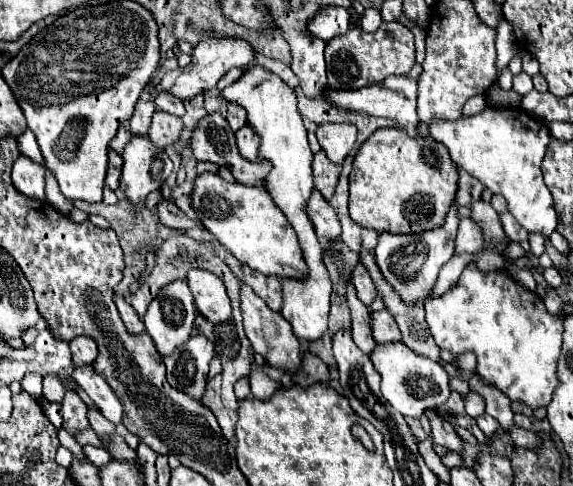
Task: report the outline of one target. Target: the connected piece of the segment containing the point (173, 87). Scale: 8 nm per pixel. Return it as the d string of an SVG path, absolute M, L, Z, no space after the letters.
M209 37L209 39L203 39L199 41L199 45L195 45L191 57L193 57L193 63L191 67L185 67L185 69L175 69L175 71L169 71L159 85L153 87L153 91L149 93L151 95L151 103L155 103L157 95L163 93L163 91L169 91L173 93L175 97L179 99L187 99L187 97L193 97L197 93L203 93L207 89L213 89L217 85L217 81L231 69L231 67L241 67L241 69L247 69L249 65L253 65L255 61L255 49L251 47L249 41L243 41L241 37Z

